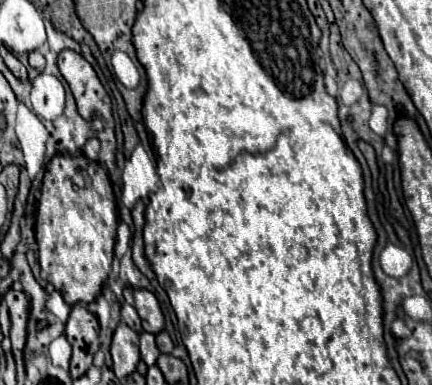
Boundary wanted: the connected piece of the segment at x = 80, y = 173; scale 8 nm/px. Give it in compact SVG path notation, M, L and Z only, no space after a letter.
M55 154L47 164L41 186L35 240L39 246L41 270L47 272L47 280L61 292L69 306L95 300L97 292L107 282L115 236L115 196L107 170L99 162L89 162L81 154Z

